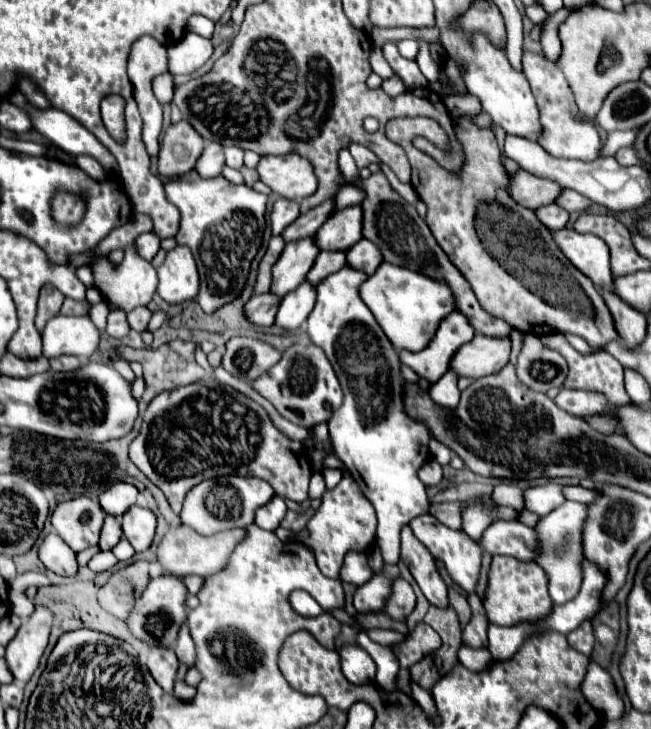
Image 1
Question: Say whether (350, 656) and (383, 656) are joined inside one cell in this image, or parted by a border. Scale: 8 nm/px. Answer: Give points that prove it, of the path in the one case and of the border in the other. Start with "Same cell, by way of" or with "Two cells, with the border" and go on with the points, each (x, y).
Two cells, with the border (358, 645), (365, 649), (377, 664), (374, 684)

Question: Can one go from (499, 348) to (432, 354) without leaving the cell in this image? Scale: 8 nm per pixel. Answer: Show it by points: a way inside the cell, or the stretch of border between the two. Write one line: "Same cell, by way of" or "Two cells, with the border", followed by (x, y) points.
Two cells, with the border (450, 370), (450, 360), (454, 358), (455, 351), (458, 351), (465, 343), (471, 342), (471, 339), (474, 339), (476, 334)

